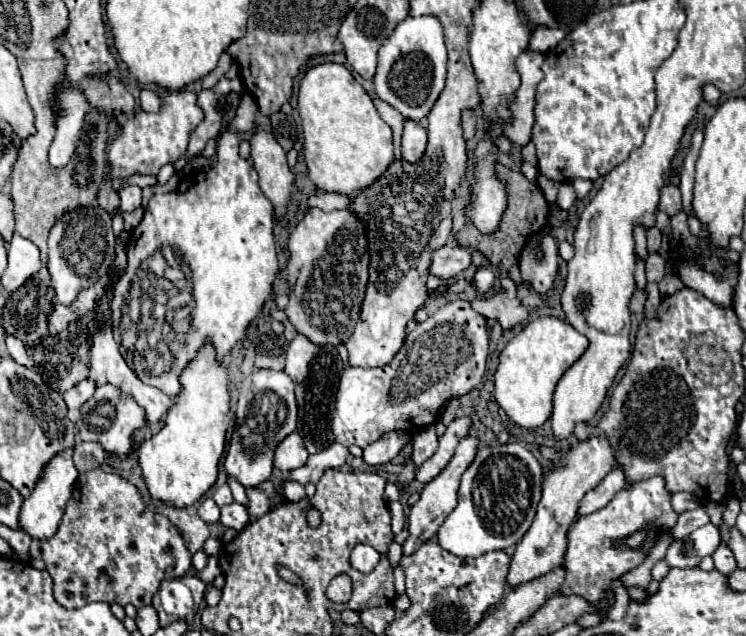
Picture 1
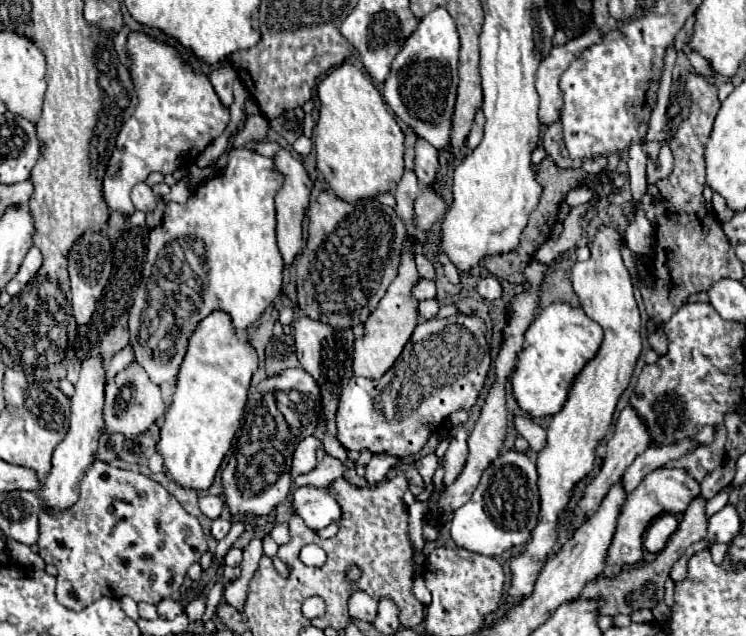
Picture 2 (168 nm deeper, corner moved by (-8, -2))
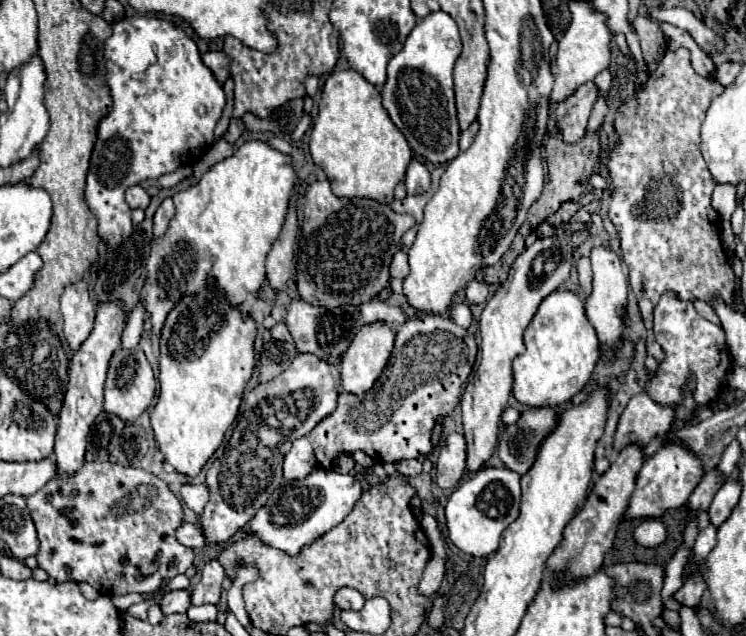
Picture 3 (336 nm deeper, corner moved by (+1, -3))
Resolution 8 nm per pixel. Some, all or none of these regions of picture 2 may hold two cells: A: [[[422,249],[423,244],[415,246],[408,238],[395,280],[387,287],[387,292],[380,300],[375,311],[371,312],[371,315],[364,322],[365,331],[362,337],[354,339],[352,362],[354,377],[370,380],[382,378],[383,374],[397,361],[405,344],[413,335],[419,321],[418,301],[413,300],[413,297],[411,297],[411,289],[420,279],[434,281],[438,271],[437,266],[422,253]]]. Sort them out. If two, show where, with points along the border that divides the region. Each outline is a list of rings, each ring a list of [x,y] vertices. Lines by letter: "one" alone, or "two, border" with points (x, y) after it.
A: two, border (421, 253), (418, 252), (413, 259), (415, 272), (420, 278)

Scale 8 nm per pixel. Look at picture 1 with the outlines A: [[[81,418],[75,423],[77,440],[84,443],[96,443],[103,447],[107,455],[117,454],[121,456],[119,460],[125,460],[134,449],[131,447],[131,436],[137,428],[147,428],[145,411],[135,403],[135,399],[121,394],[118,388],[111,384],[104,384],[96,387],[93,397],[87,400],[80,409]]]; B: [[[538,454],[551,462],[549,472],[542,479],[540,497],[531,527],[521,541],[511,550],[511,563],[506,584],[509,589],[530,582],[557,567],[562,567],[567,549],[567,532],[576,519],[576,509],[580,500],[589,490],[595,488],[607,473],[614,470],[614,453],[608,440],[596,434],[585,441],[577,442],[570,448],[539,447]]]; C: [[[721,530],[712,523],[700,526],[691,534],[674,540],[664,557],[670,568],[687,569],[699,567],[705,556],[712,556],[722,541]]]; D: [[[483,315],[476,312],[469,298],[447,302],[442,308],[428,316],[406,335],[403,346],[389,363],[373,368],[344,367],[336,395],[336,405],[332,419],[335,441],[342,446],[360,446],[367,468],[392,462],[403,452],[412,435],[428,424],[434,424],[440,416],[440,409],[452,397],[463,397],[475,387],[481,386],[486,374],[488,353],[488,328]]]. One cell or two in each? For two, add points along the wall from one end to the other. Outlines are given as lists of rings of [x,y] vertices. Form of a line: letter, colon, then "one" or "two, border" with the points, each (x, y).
A: one
B: one
C: one
D: two, border (411, 435), (402, 429), (392, 429), (383, 433), (363, 449)

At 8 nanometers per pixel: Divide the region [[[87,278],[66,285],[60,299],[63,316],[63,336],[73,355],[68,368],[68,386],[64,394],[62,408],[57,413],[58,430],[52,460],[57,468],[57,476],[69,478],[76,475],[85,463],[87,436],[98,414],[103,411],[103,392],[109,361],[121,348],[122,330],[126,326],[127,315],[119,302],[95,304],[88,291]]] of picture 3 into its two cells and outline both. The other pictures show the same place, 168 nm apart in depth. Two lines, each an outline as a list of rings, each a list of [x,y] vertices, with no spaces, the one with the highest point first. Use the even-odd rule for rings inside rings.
[[[80,278],[78,282],[66,285],[60,299],[63,316],[63,336],[65,336],[65,341],[68,342],[69,349],[73,352],[90,336],[96,318],[97,304],[95,304],[88,288],[87,278]]]
[[[119,302],[97,304],[96,318],[90,336],[73,352],[68,368],[68,386],[64,394],[62,408],[57,413],[58,430],[52,460],[57,468],[57,476],[69,478],[76,475],[85,463],[87,436],[98,414],[103,411],[103,392],[109,361],[121,348],[122,330],[126,326],[127,315]]]

